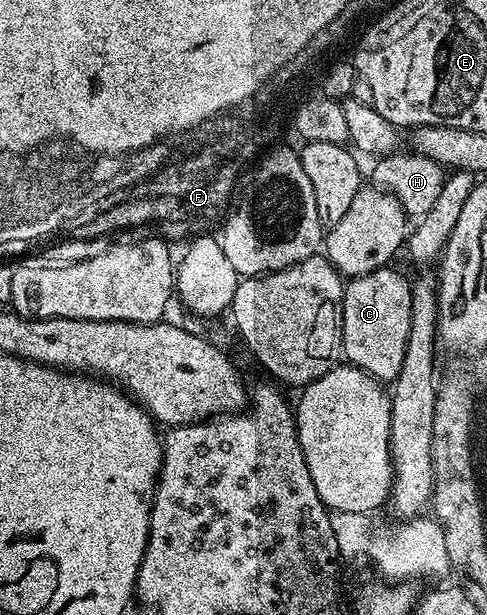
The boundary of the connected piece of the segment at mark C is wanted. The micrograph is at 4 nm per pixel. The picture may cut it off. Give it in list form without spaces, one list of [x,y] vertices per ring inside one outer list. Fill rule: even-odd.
[[[394,267],[351,277],[342,291],[342,357],[383,383],[393,382],[404,363],[412,323],[411,282]]]

